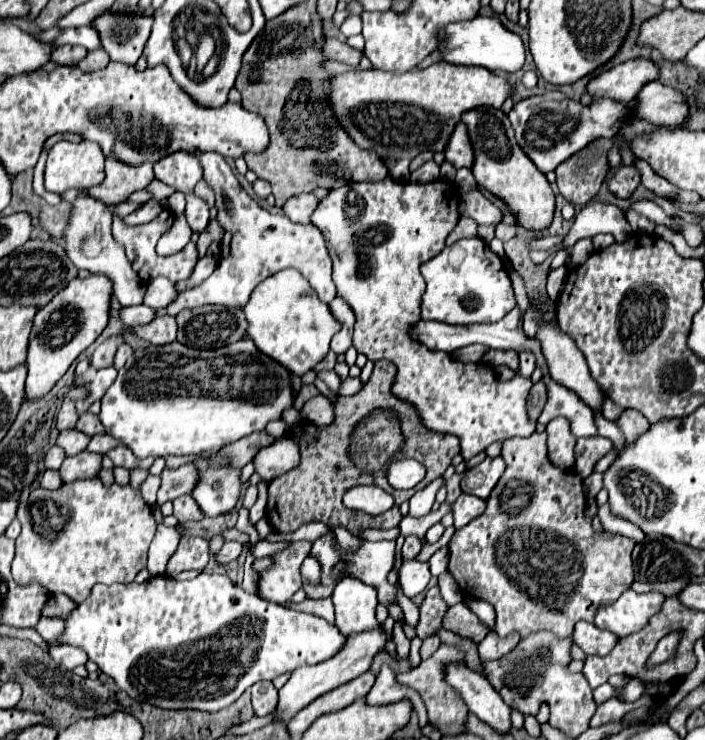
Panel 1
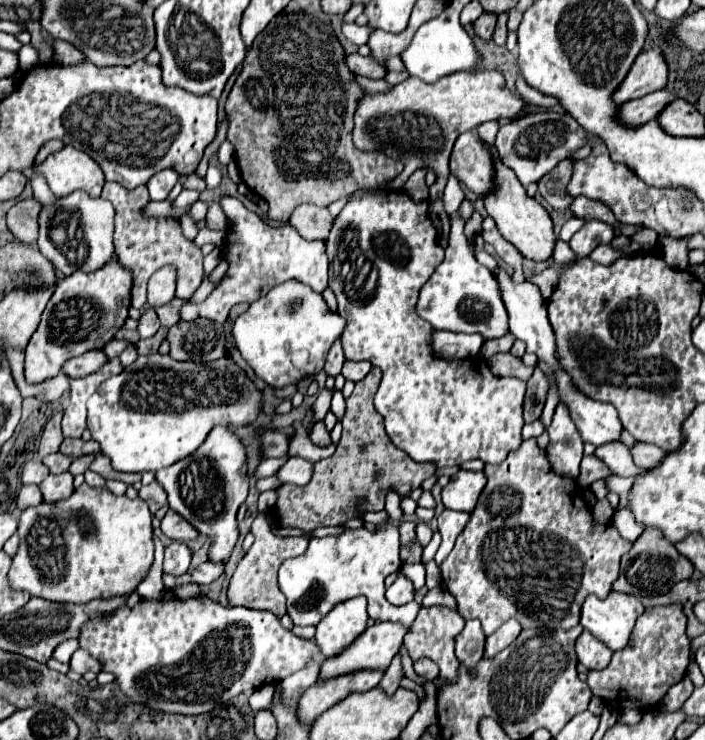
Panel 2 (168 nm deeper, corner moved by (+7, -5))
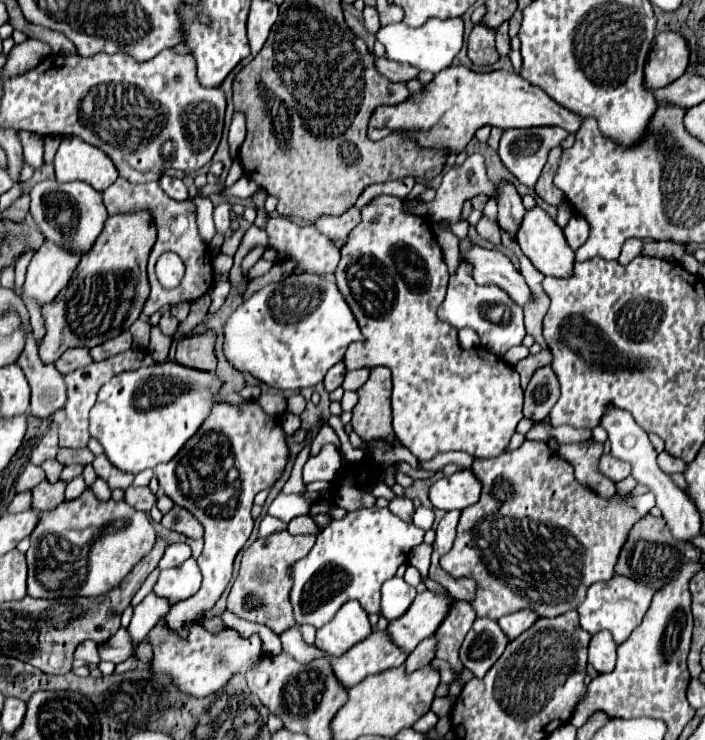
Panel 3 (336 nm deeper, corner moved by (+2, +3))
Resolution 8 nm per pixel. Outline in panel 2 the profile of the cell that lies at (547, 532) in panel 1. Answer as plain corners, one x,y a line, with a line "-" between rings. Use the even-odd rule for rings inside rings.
536,439
524,441
516,451
508,453
508,459
504,459
504,463
486,465
484,467
484,473
488,477
488,483
482,489
482,495
478,499
478,505
472,511
472,519
468,521
468,525
458,535
452,553
440,565
440,569
442,569
442,583
456,597
456,601
458,601
458,613
464,619
480,619
482,621
484,635
492,635
508,619
516,619
522,625
522,629
570,629
570,627
576,627
580,623
580,607
582,607
582,603
584,603
584,599
588,595
596,595
600,599
608,597
608,593
612,591
612,583
618,579
620,557
632,547
632,543
626,541
626,539
622,539
612,523
606,523
606,525
594,525
592,523
592,513
584,505
582,497
578,495
576,481
572,481
568,477
560,477
560,475
556,475
552,471
550,463
546,459
546,453
544,453
544,449
540,449
536,445

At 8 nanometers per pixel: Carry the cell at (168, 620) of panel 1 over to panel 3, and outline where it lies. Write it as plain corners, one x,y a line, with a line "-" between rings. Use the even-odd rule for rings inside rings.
161,621
149,633
153,643
153,673
167,673
179,685
181,691
193,697
207,697
217,693
237,671
245,671
253,667
261,657
261,641
259,637
239,639
233,629
225,629
219,635
211,635
203,625
191,625
187,639
181,639
175,631
171,631
165,621

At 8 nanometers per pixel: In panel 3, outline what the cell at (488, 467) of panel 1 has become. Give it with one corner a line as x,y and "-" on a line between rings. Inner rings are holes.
469,469
453,473
451,477
437,479
429,489
429,499
435,509
451,511
465,509
477,503
481,493
481,483
473,477

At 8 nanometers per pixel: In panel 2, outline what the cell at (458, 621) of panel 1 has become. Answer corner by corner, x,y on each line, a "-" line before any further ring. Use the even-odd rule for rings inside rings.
478,619
466,621
464,631
456,635
456,657
462,661
470,671
482,659
484,653
484,633

